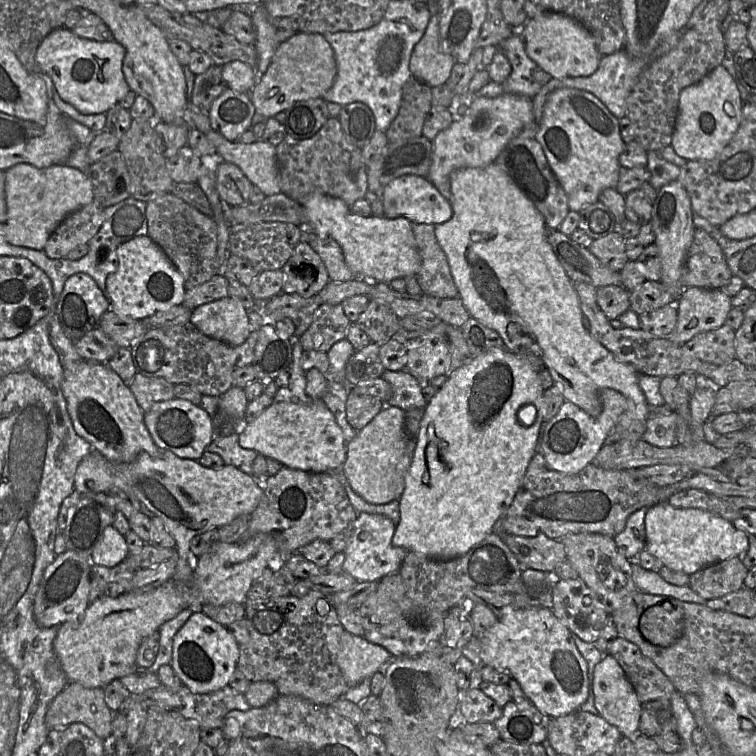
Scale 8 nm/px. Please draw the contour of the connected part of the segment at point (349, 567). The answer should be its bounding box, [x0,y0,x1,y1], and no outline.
[343,512,407,582]

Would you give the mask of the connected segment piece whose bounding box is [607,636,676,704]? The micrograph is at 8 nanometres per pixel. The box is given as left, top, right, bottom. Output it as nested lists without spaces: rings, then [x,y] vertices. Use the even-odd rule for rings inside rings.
[[[618,636],[609,645],[607,653],[613,656],[622,667],[642,704],[653,700],[670,700],[676,692],[667,676],[647,656],[643,655],[638,646],[625,638]]]

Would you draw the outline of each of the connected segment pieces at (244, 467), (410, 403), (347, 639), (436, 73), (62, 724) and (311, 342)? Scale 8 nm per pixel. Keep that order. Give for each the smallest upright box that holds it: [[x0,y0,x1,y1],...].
[[206,433,259,475],[381,370,427,412],[338,631,393,687],[409,12,455,87],[45,682,115,752],[299,303,351,353]]

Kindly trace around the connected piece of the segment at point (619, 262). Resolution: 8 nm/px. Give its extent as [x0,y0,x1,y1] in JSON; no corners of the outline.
[589,232,629,271]

